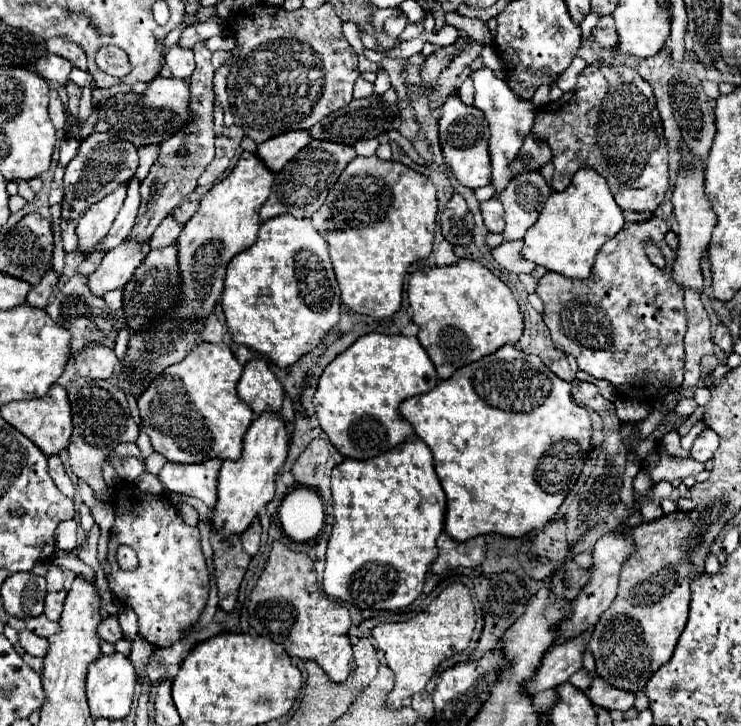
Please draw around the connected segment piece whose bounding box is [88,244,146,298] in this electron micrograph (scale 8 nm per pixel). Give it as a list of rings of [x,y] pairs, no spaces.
[[[120,244],[118,248],[106,252],[98,270],[88,276],[90,292],[100,298],[110,290],[124,288],[144,256],[146,252],[140,244]]]

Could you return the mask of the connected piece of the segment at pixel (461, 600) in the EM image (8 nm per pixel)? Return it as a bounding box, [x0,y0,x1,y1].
[372,582,474,710]

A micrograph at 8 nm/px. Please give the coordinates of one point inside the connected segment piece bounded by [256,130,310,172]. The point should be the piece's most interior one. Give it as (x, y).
(275, 152)

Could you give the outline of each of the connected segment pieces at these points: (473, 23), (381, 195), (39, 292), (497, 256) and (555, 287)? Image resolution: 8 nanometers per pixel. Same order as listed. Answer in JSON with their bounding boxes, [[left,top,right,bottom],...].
[[445,12,491,45],[310,156,436,318],[26,270,58,310],[492,240,536,274],[536,218,686,404]]

